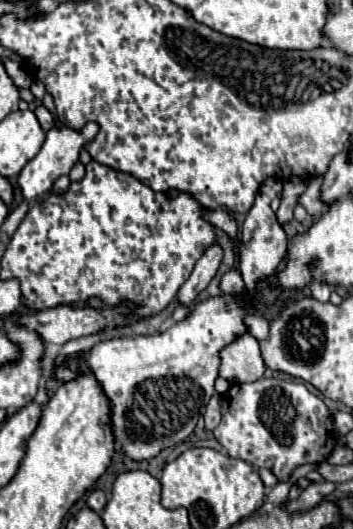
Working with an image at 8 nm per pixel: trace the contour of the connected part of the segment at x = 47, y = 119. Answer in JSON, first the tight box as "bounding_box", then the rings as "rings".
{"bounding_box":[34,105,54,131],"rings":[[[38,105],[38,107],[34,109],[34,113],[36,113],[40,125],[44,125],[44,131],[48,131],[48,129],[54,125],[54,115],[52,115],[44,105]]]}

